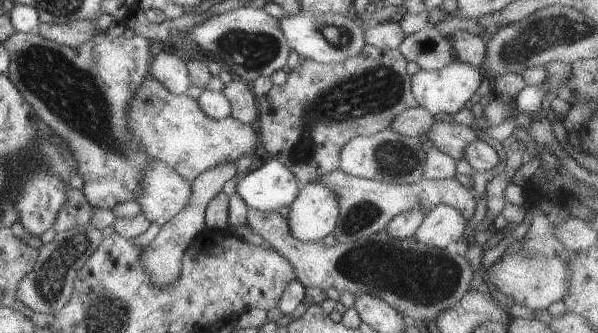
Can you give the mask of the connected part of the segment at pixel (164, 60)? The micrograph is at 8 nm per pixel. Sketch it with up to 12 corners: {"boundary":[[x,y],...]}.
{"boundary":[[160,51],[147,75],[170,93],[184,94],[191,85],[185,62]]}

